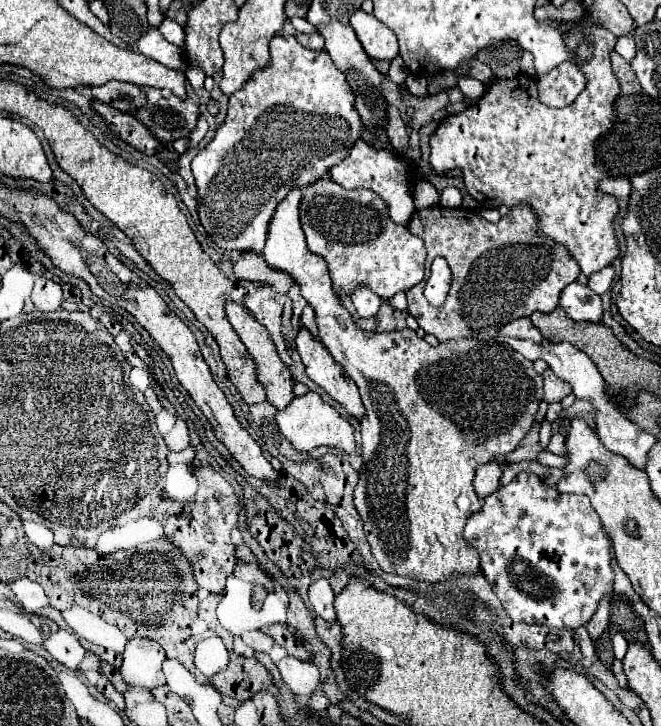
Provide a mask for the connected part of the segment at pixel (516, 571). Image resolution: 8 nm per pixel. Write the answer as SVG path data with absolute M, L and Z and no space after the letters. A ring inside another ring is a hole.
M520 473L506 487L498 487L492 495L484 497L482 509L470 515L462 537L478 551L482 575L516 623L524 621L556 629L578 629L592 619L604 597L614 595L614 573L610 567L612 543L602 531L590 499L576 493L558 493L532 473Z

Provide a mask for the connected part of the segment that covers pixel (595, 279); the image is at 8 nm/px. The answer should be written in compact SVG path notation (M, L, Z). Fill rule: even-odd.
M608 265L608 267L604 267L602 271L596 271L594 275L588 277L588 287L590 287L594 293L602 295L604 291L610 289L612 279L614 279L614 269Z

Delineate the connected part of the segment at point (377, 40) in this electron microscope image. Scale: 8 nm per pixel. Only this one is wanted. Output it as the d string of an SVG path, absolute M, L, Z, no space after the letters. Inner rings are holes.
M356 11L350 17L350 25L354 27L362 47L372 59L394 59L394 55L398 55L398 39L394 31L374 15Z

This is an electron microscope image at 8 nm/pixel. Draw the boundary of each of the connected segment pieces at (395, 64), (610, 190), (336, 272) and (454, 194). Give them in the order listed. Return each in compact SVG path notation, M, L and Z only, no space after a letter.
M396 57L396 59L390 63L390 71L388 71L386 77L388 77L392 83L404 83L404 81L406 81L408 71L406 71L406 67L404 67L402 57Z
M606 177L600 187L602 187L602 191L606 191L608 195L614 195L618 199L628 199L628 195L630 195L630 181L622 179L622 177Z
M324 175L322 179L318 179L318 183L302 187L300 225L306 235L310 253L326 259L334 293L338 297L352 295L358 287L370 287L382 299L390 299L394 293L406 291L424 279L426 247L422 239L412 235L404 225L394 223L388 215L386 203L370 189L344 189L338 183L334 183L330 175Z
M446 187L446 189L440 193L440 205L460 207L460 201L462 201L462 195L458 193L456 187Z

